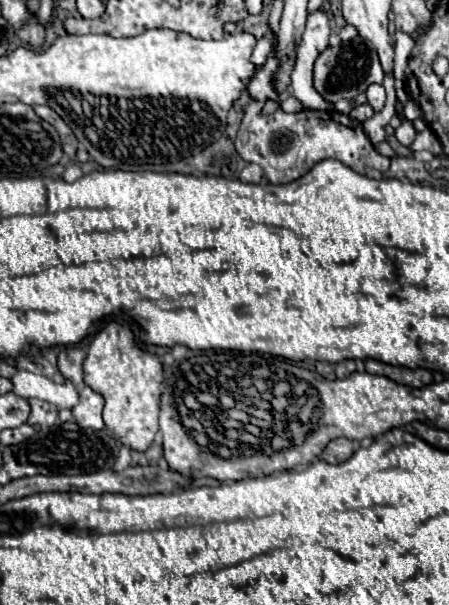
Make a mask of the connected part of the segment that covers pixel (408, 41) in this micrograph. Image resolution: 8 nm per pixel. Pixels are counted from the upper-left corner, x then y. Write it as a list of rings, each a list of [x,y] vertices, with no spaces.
[[[396,30],[394,32],[394,42],[396,42],[396,56],[394,56],[394,80],[396,80],[396,98],[398,98],[398,106],[404,108],[406,102],[410,100],[410,94],[406,92],[406,64],[410,58],[410,52],[414,48],[414,40],[412,36]]]

